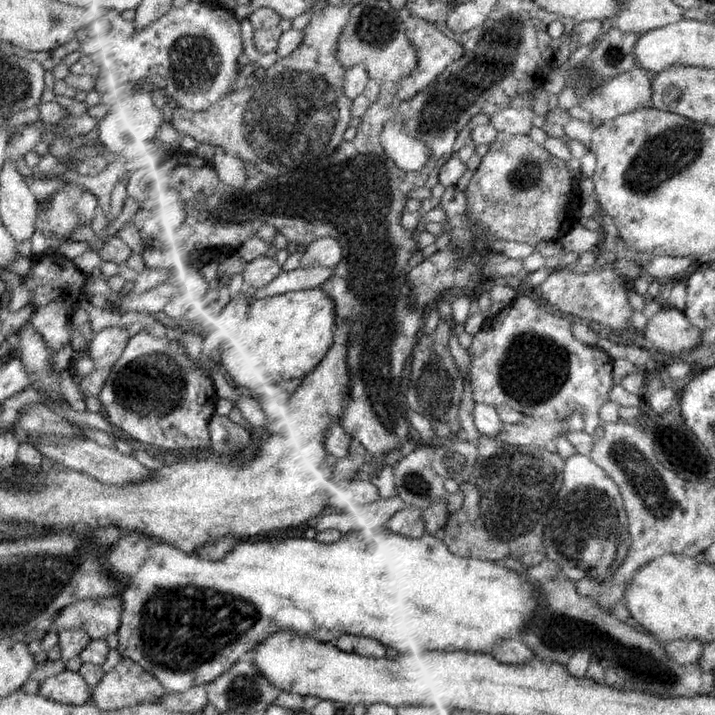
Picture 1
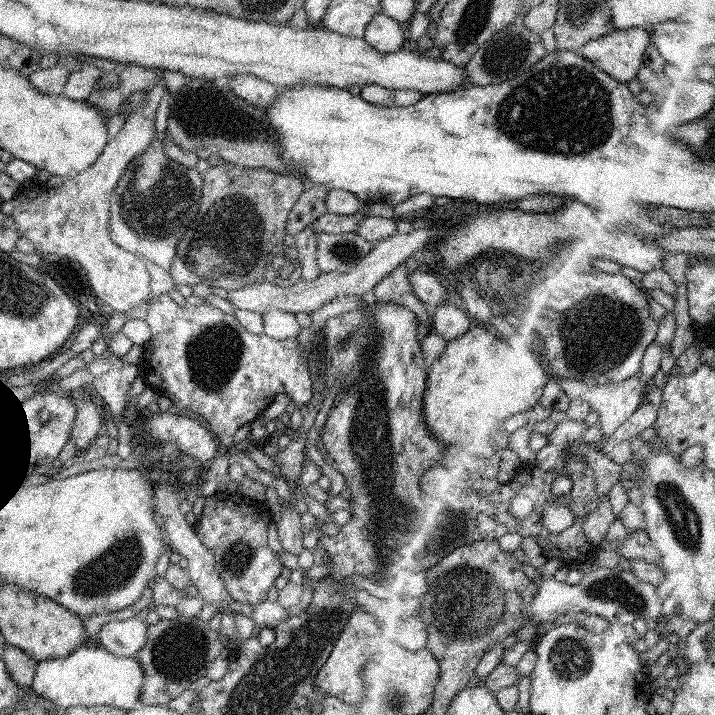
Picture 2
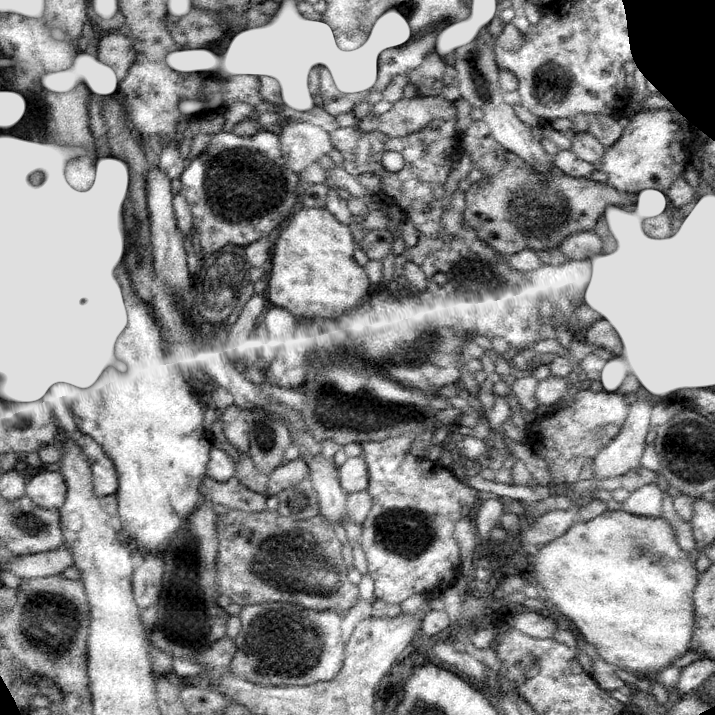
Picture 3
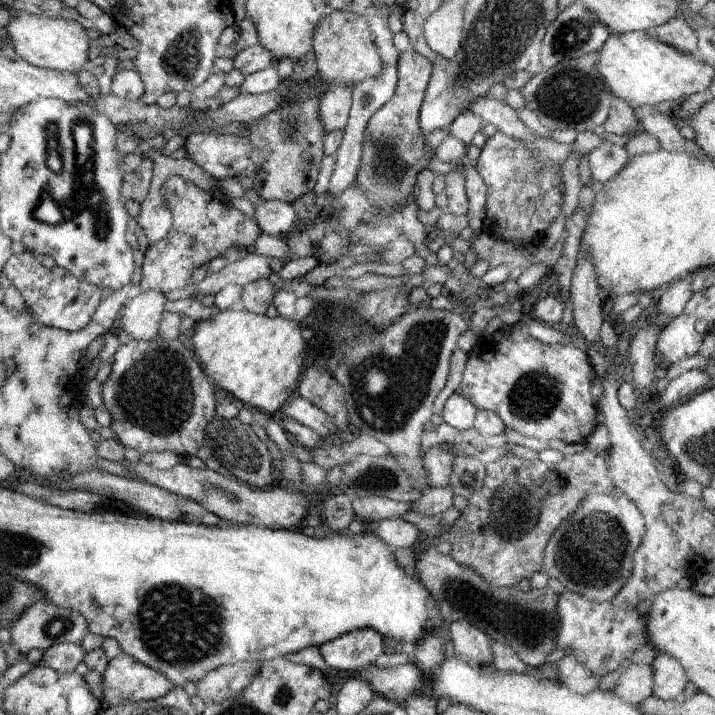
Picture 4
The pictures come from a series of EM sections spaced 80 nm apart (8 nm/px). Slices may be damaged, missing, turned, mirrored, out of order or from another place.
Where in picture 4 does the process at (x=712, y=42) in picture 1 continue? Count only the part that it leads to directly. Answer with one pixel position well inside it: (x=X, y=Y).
(x=636, y=69)

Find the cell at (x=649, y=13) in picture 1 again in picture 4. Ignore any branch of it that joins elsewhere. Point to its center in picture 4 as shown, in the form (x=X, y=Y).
(x=678, y=33)

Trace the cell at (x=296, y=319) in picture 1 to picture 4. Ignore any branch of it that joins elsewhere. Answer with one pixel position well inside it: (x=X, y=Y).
(x=258, y=360)

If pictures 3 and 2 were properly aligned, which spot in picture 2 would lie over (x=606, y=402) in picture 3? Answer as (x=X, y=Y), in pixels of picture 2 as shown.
(x=264, y=588)

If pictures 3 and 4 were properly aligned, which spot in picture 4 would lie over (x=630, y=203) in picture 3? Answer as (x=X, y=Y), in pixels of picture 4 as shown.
(x=323, y=39)

